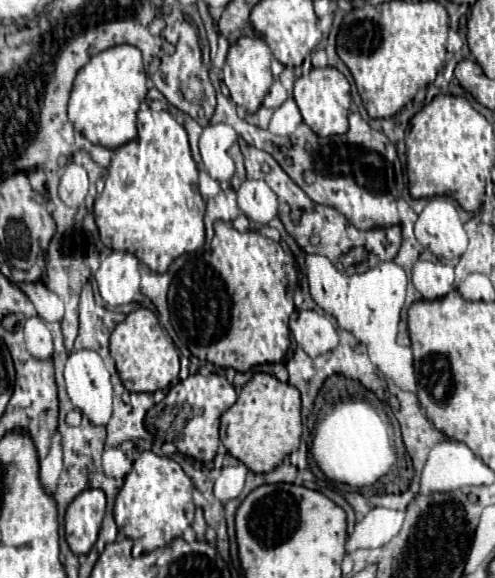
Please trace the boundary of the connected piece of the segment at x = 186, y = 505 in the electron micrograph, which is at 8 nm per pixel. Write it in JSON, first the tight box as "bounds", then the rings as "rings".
{"bounds":[114,451,196,557],"rings":[[[144,451],[134,461],[134,467],[126,475],[114,505],[114,519],[118,531],[124,533],[134,543],[132,547],[134,557],[164,547],[172,539],[182,535],[182,531],[191,524],[190,519],[186,518],[186,512],[196,508],[192,491],[194,491],[192,481],[174,459],[154,455],[152,451]]]}

